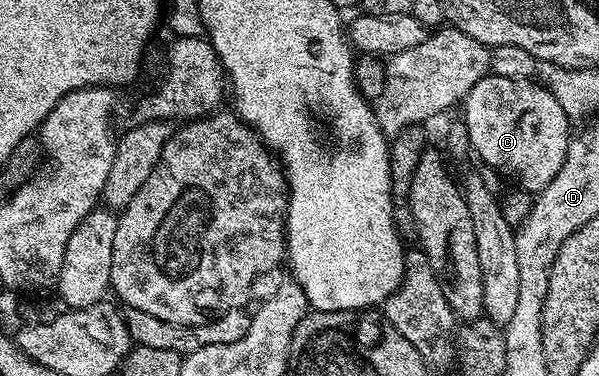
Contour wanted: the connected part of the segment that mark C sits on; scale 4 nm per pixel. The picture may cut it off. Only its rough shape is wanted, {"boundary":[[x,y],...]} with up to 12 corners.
{"boundary":[[490,73],[465,96],[482,164],[540,193],[571,120],[548,87]]}

